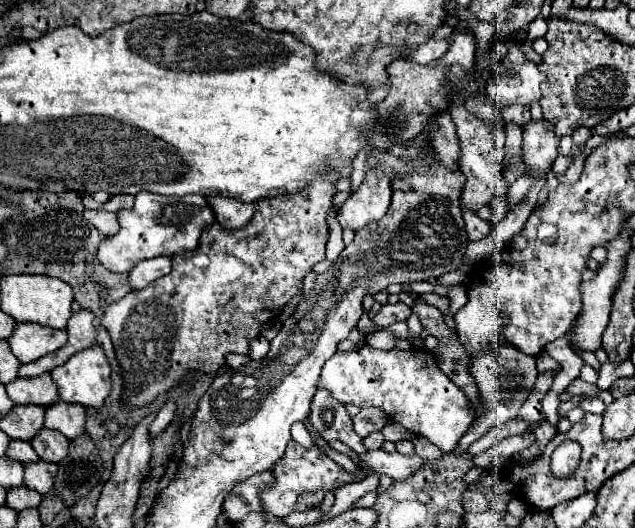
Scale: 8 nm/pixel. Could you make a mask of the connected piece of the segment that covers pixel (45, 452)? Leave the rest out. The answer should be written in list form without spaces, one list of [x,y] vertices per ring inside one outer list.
[[[50,429],[38,433],[32,441],[32,447],[38,453],[38,457],[42,461],[52,461],[52,463],[62,463],[68,457],[68,445],[70,441],[62,433]]]

